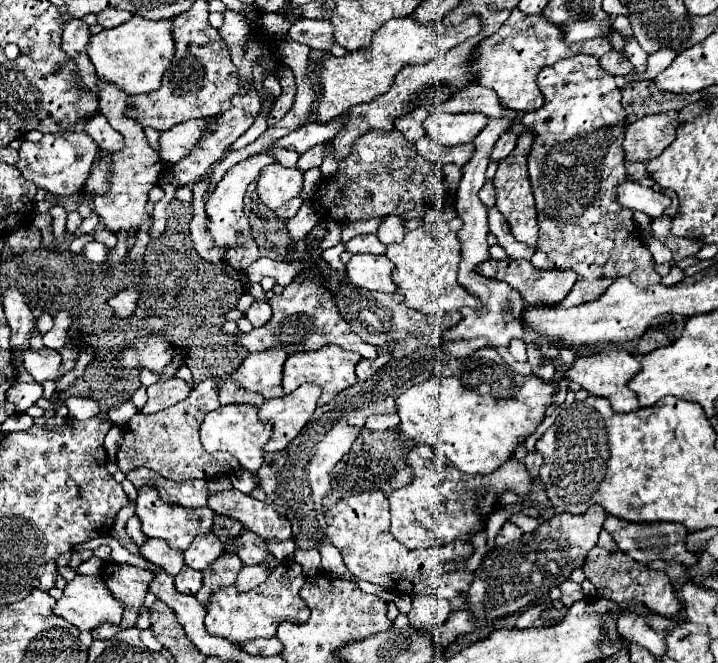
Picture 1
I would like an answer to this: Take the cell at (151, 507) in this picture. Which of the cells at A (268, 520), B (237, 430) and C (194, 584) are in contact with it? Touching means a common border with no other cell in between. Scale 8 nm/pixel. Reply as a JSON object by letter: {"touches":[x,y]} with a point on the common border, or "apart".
{"A":{"touches":[211,509]},"B":"apart","C":"apart"}

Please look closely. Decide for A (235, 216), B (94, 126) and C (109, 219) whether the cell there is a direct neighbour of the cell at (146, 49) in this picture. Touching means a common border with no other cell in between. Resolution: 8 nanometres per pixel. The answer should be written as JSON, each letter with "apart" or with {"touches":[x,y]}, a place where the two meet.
{"A":"apart","B":"apart","C":{"touches":[113,85]}}

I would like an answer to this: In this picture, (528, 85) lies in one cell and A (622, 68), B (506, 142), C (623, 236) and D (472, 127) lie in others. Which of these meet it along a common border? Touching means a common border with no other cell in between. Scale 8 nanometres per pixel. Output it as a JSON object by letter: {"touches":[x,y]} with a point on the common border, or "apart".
{"A":{"touches":[606,53]},"B":"apart","C":{"touches":[550,65]},"D":"apart"}

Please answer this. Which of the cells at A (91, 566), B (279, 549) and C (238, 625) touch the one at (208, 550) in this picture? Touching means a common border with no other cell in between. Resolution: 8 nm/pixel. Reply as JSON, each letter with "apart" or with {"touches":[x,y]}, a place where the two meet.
{"A":"apart","B":"apart","C":"apart"}

